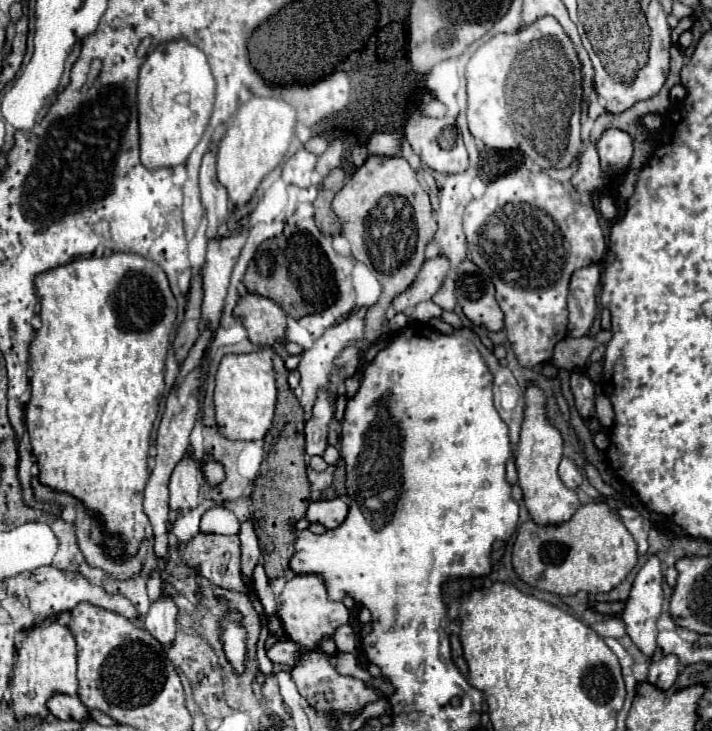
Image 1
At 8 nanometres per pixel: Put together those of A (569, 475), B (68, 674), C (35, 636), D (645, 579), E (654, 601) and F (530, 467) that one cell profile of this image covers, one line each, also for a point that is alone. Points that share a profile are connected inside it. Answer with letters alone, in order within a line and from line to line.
A
B C
D E
F

